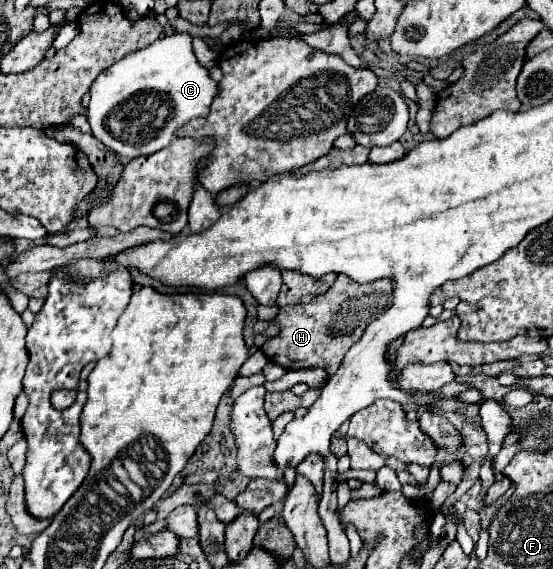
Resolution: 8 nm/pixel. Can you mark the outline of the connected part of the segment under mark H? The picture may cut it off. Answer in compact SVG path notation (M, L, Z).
M337 276L335 284L321 296L315 296L309 304L297 304L297 306L285 306L277 318L275 324L279 326L279 334L265 340L261 350L267 354L267 358L275 364L281 364L287 370L301 370L301 368L321 368L329 376L333 376L345 356L345 352L357 344L357 338L361 338L361 332L365 332L365 324L369 320L375 320L385 312L385 308L391 308L393 304L393 284L389 280L373 280L369 284L357 284L349 280L349 276Z

